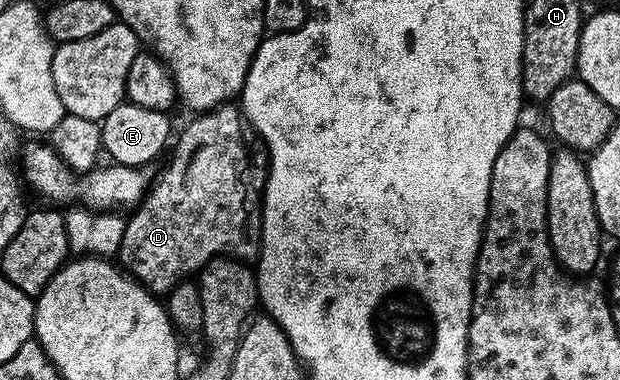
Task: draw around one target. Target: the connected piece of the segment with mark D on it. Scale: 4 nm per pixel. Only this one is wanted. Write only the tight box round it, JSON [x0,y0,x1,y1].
[117,105,262,293]

